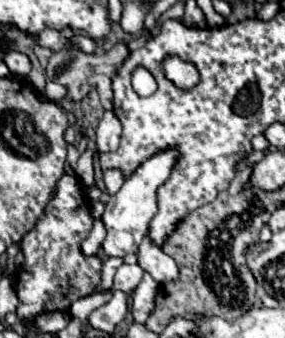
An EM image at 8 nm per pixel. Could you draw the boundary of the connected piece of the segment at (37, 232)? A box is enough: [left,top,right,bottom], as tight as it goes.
[16,174,102,320]

